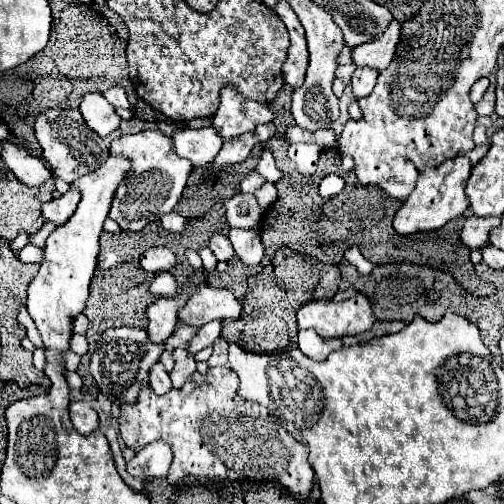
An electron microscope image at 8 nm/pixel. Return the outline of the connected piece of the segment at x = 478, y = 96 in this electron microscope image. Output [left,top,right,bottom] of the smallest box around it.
[471,79,489,103]

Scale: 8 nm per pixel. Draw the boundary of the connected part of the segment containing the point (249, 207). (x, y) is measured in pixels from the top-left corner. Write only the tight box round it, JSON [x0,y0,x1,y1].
[225,193,262,229]

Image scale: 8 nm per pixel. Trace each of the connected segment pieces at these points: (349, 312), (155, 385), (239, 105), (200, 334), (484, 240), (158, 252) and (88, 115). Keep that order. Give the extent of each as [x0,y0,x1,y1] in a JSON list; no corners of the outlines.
[[297,293,375,339],[149,363,171,395],[211,85,273,141],[185,321,221,355],[459,217,501,249],[140,247,176,273],[79,93,121,137]]

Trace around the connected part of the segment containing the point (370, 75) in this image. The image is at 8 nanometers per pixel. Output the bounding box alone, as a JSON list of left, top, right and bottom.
[351,67,379,97]

